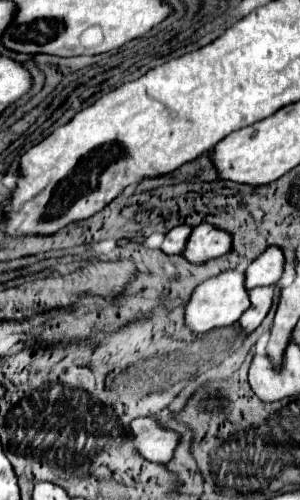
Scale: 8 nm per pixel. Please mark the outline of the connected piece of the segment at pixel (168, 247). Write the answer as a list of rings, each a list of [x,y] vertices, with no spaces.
[[[176,226],[176,228],[172,228],[166,234],[160,250],[166,252],[166,254],[180,254],[182,248],[184,248],[184,244],[186,244],[188,234],[190,234],[190,226]]]

